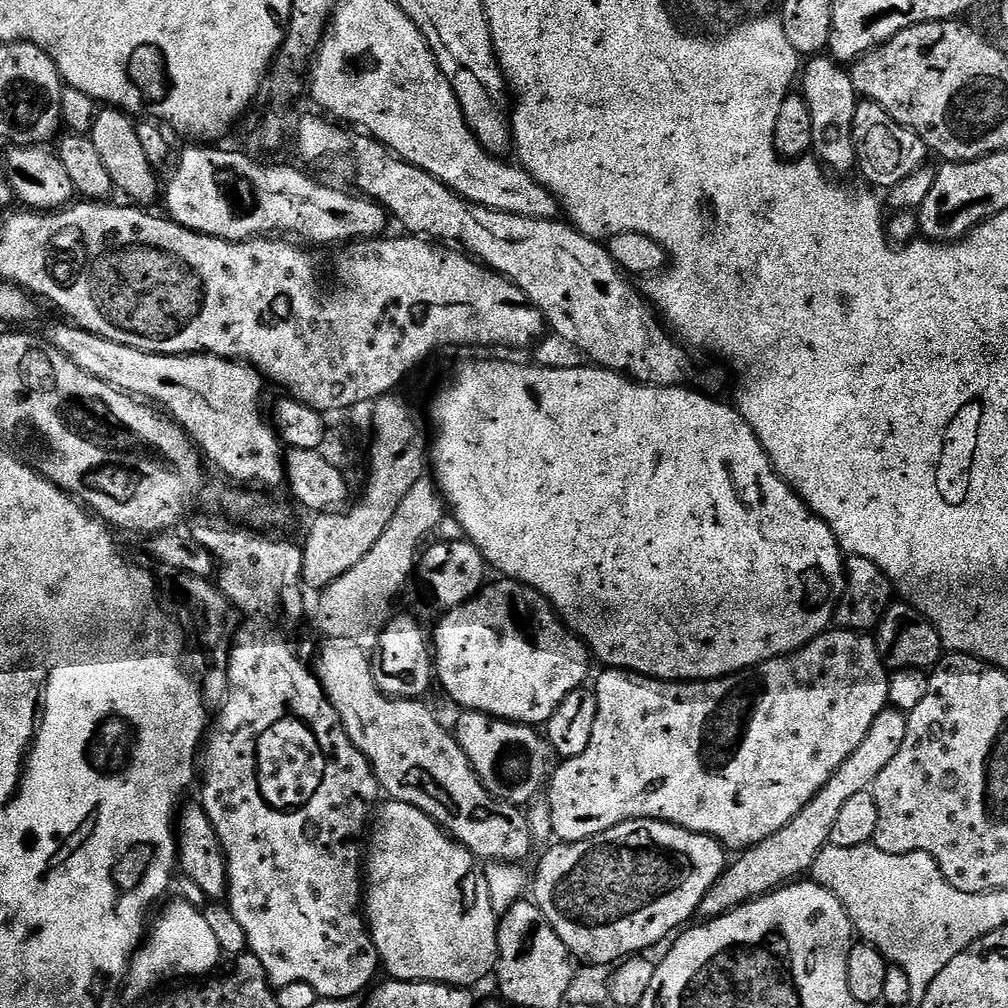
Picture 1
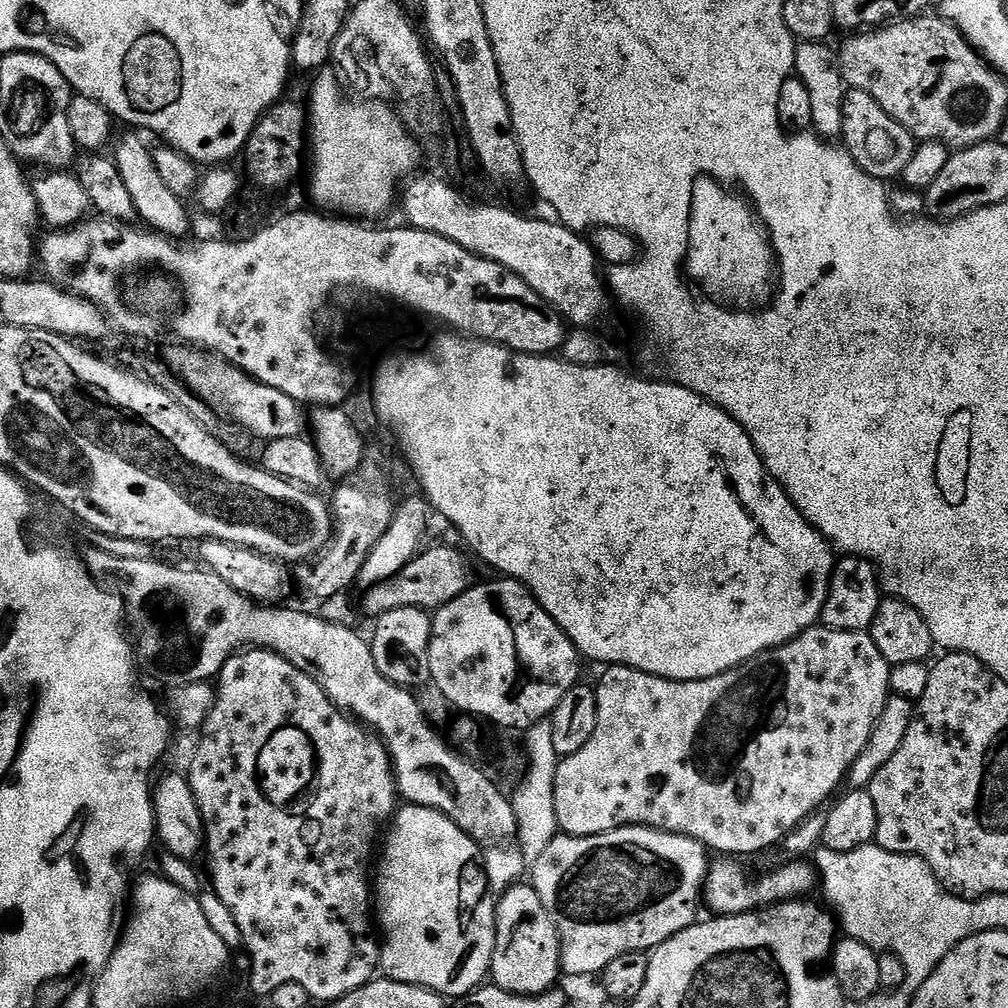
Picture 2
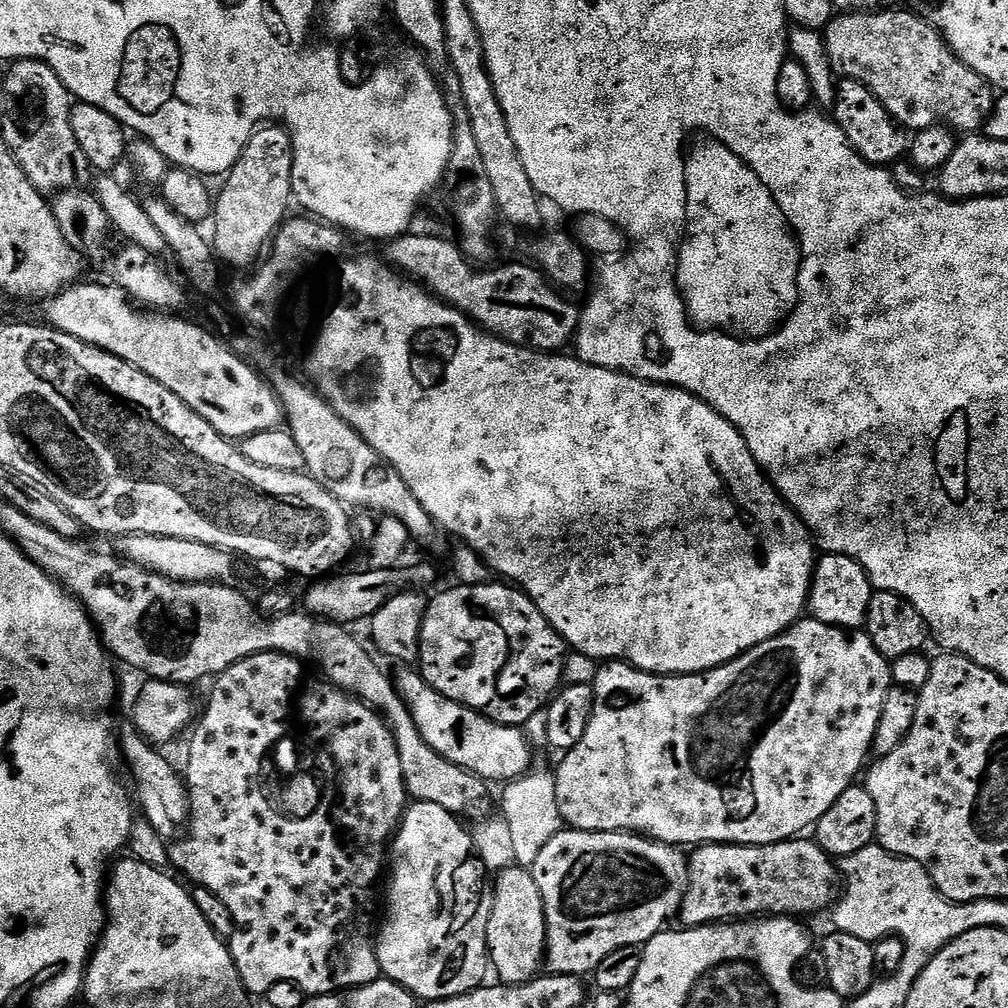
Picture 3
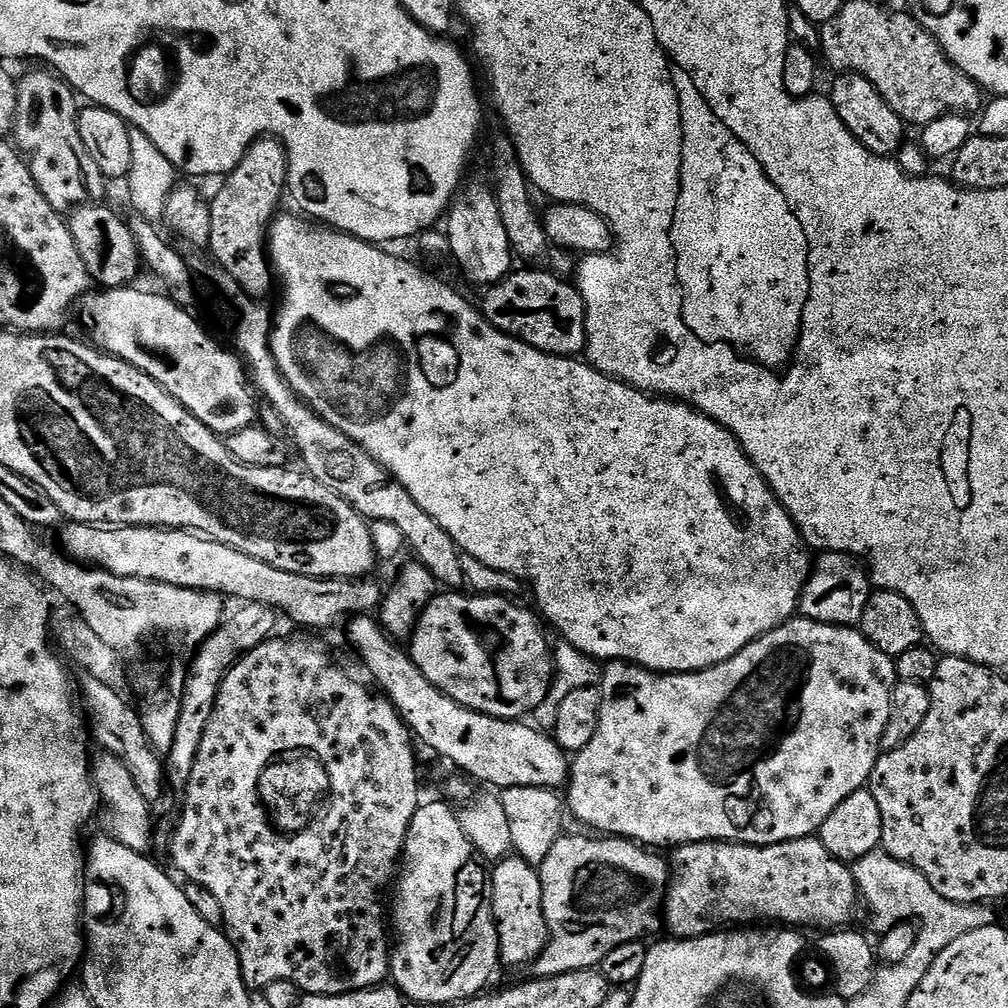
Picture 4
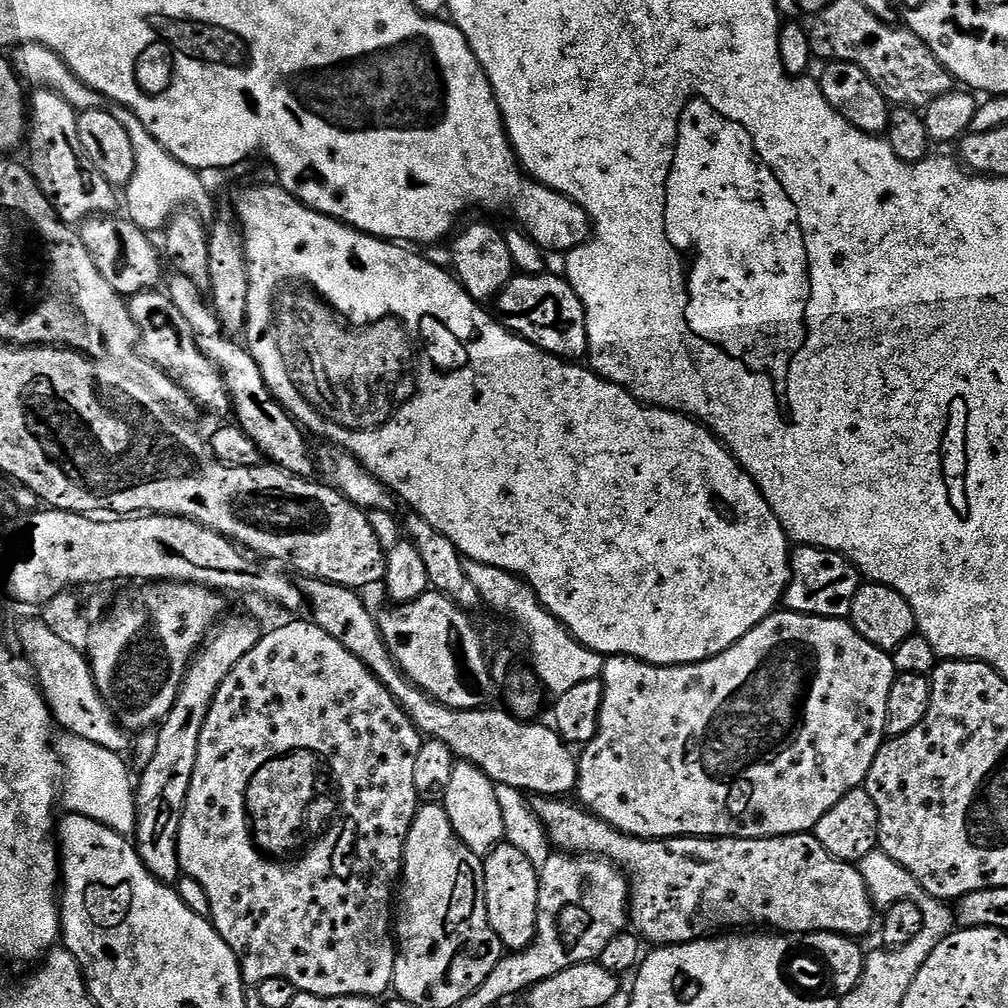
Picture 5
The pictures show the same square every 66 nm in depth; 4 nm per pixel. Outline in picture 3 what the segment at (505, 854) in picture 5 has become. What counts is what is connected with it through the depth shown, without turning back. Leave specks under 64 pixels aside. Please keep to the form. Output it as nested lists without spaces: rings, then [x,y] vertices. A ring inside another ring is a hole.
[[[527,867],[506,868],[495,878],[496,897],[491,897],[492,916],[488,920],[490,964],[503,983],[525,984],[541,975],[546,964],[549,938],[542,894]]]

